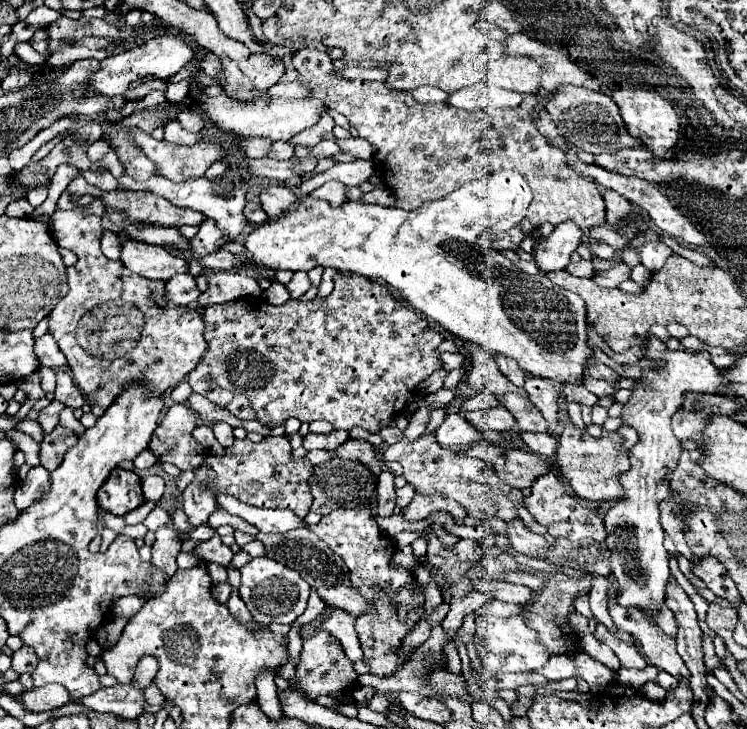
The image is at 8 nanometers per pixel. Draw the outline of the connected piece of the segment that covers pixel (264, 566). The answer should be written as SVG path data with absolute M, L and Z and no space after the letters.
M266 556L250 560L242 572L242 586L240 586L240 598L248 606L254 620L262 626L268 624L292 624L304 610L310 596L310 586L296 574L296 570L288 570L284 564L274 562Z

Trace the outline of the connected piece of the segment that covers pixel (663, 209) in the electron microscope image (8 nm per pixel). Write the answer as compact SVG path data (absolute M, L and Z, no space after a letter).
M570 148L566 150L566 160L564 160L564 162L566 162L568 166L572 166L576 174L582 174L582 176L588 178L588 180L596 180L596 182L600 182L604 188L608 188L608 190L616 190L618 194L624 194L626 200L636 202L638 206L642 206L642 208L650 214L650 218L656 222L656 226L658 226L662 232L666 232L668 236L672 236L672 238L682 238L682 240L688 242L688 244L706 246L706 238L704 238L704 234L698 232L696 226L694 226L692 222L688 222L688 220L686 220L686 218L684 218L674 206L670 206L670 202L666 200L666 196L662 196L662 194L658 192L658 188L656 188L652 182L644 182L644 180L638 180L638 178L618 176L618 174L612 174L612 172L608 172L608 170L600 170L600 168L594 166L594 164L586 164L586 162L582 162L582 160L576 156L576 152L570 150Z

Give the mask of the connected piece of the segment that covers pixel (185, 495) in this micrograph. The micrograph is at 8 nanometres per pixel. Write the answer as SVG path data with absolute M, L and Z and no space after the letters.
M200 466L198 470L194 470L194 480L192 484L182 492L182 510L188 516L188 524L190 526L200 526L206 524L210 514L216 510L216 498L212 498L212 494L202 492L204 482L208 482L208 478L212 478L212 470L204 470L204 466Z

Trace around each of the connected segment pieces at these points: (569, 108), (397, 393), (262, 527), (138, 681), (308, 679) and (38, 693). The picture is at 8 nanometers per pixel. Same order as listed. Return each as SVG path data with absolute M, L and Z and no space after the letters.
M564 84L546 102L546 110L552 116L558 132L566 140L572 146L582 148L590 154L616 152L616 150L622 150L622 148L640 146L640 142L636 142L636 138L632 138L624 130L624 120L620 118L620 110L618 110L616 102L612 102L612 98L602 94L602 92L594 92L594 90L588 90L584 86Z
M338 272L332 294L320 300L288 300L284 306L272 306L264 298L238 298L208 306L202 318L208 348L188 376L192 390L234 416L258 420L268 428L276 428L288 418L298 418L306 424L328 420L336 430L360 426L378 434L386 422L406 408L416 386L442 366L436 352L442 336L394 298L384 284L356 274Z
M220 494L218 504L234 514L240 516L242 520L254 524L260 532L288 532L292 528L300 528L306 526L304 520L300 520L296 514L282 510L282 508L254 508L254 506L244 506L242 502L232 502L232 498L224 498L224 494Z
M152 656L142 658L140 664L138 664L138 668L136 668L136 674L134 674L134 678L132 678L134 686L136 686L138 690L148 688L150 682L154 680L156 672L158 672L158 662L156 662L156 658L152 658Z
M316 632L312 638L304 638L300 664L296 666L296 678L302 686L302 690L308 696L320 696L330 692L352 692L358 688L356 672L352 668L352 662L346 658L340 642L330 636L328 632Z
M48 684L48 686L42 686L42 688L24 690L18 696L18 700L24 704L24 708L28 712L52 712L52 710L68 704L70 694L60 684Z

